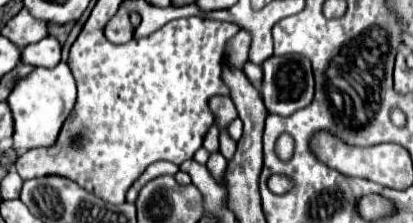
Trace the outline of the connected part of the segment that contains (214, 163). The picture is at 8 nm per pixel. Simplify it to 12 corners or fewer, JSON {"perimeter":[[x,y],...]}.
{"perimeter":[[212,153],[206,167],[214,181],[224,185],[226,159],[220,153]]}

